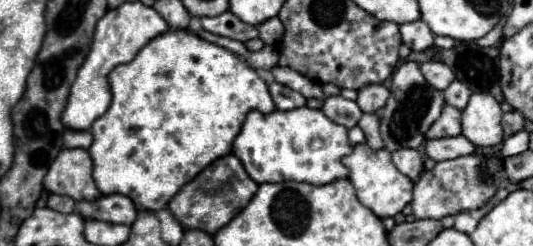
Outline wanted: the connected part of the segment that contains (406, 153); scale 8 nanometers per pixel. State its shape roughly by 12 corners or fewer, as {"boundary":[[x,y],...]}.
{"boundary":[[416,149],[392,151],[400,173],[418,181],[424,167]]}

